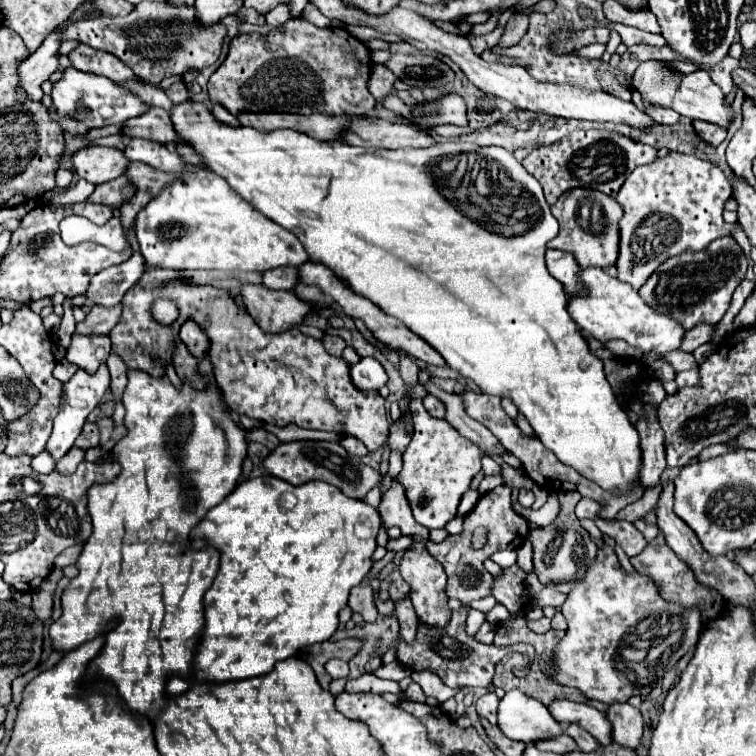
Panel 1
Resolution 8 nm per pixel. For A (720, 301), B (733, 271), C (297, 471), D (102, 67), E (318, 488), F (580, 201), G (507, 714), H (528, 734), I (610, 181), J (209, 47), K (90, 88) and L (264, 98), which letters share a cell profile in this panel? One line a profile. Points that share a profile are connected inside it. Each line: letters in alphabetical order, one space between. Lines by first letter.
A B
C
D
E
F
G H
I
J
K
L

